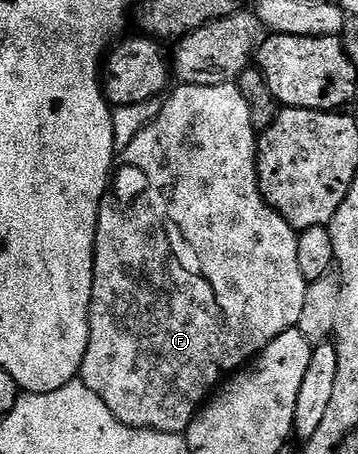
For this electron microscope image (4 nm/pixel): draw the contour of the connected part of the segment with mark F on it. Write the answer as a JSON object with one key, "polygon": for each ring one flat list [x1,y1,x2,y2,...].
{"polygon":[[235,83,218,86,180,84,173,87,170,95,163,101,158,118,147,124,138,134,138,138,130,142,130,146,122,149,123,163,141,167,149,176,149,188,144,195,126,205,114,205,113,201,108,200,100,207,95,236,95,282,88,315,90,338,86,346,86,358,80,367,79,379,83,380,86,386,90,386,90,390,94,390,94,394,98,394,98,398,102,398,106,406,110,406,110,410,123,424,132,428,187,433,190,422,205,401,213,395,217,385,255,360,263,348,270,346,270,342,278,338,278,334,297,327,299,319,302,318,310,284,302,274,302,266,298,266,298,233,264,201,264,195,260,193,256,173,258,131,252,124,251,112,247,98]]}

